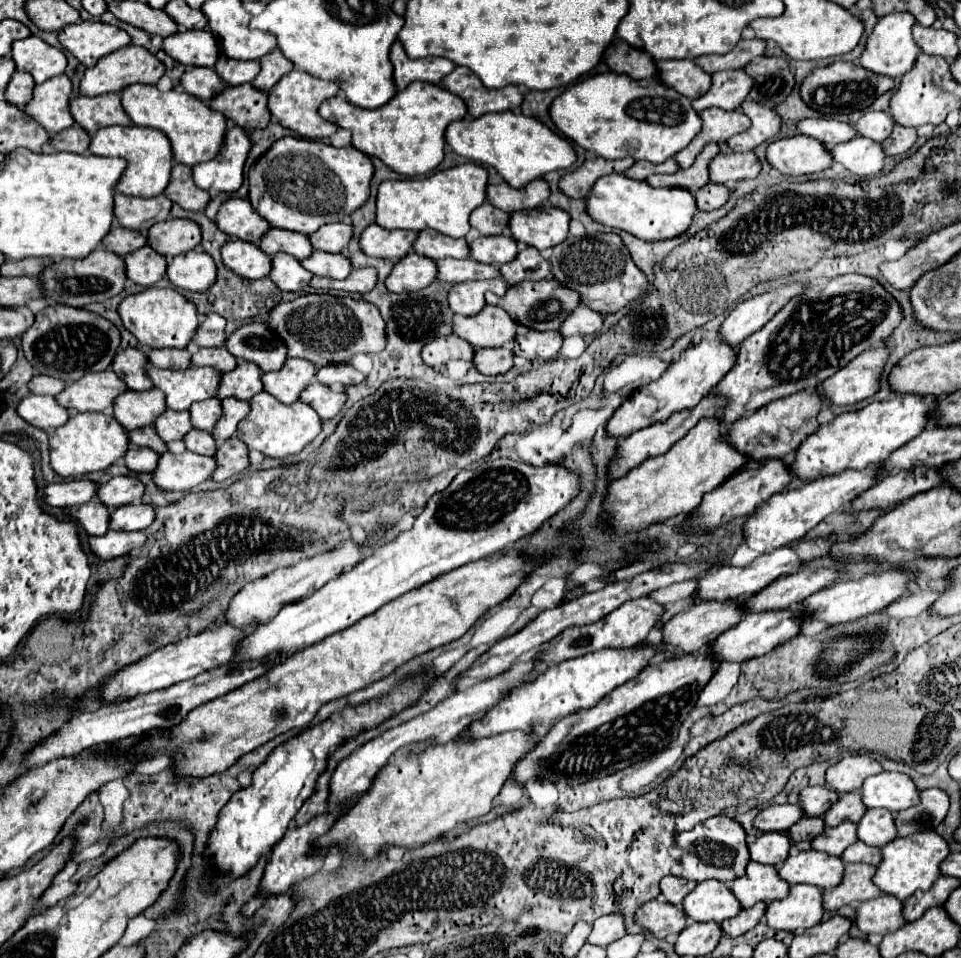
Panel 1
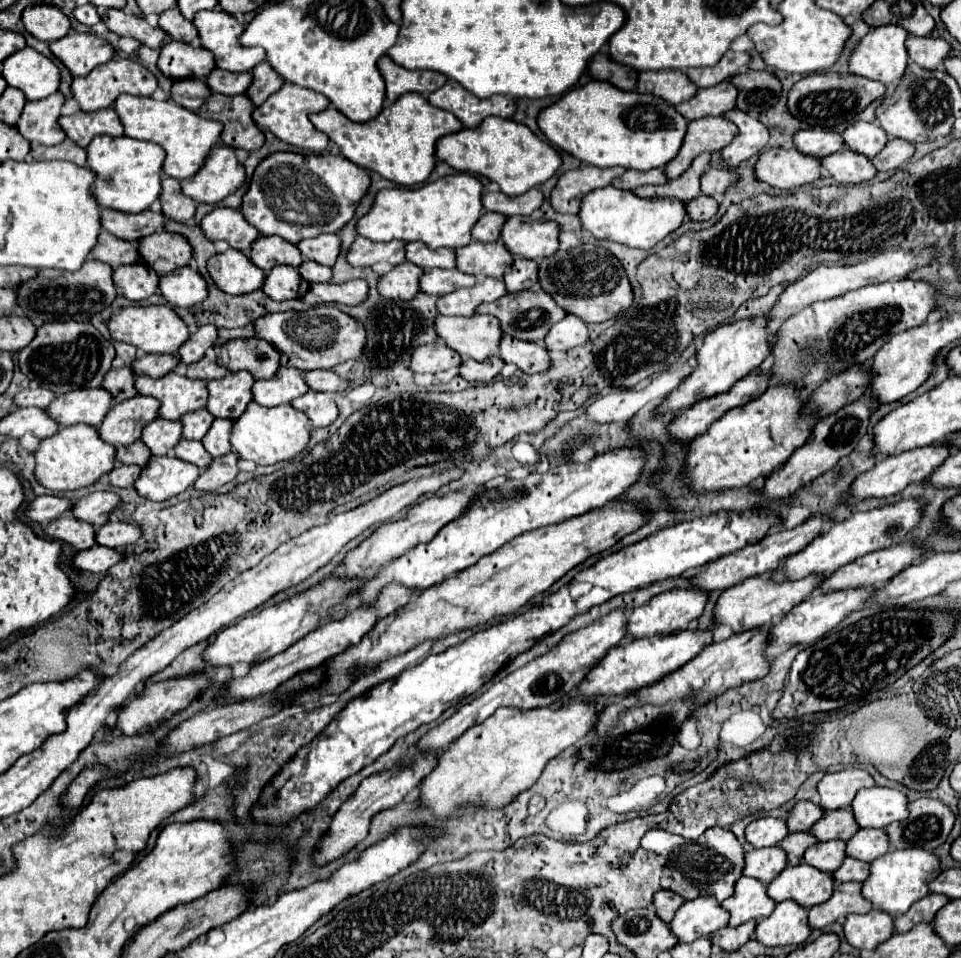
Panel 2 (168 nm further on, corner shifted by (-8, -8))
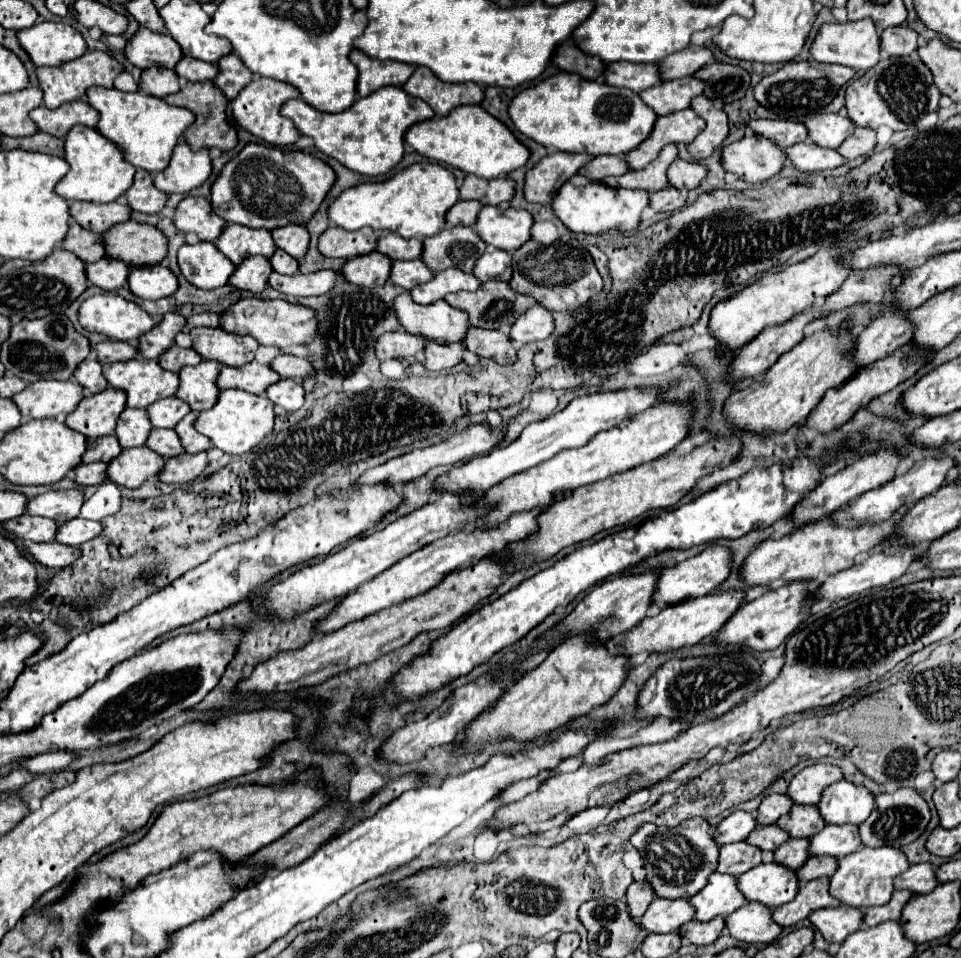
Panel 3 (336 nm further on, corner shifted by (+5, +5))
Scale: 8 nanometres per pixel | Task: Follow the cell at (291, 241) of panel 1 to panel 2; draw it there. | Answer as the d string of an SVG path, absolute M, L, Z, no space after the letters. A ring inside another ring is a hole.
M258 237L250 249L250 261L268 273L276 265L290 265L298 267L302 263L300 251L296 245L284 241L282 237Z

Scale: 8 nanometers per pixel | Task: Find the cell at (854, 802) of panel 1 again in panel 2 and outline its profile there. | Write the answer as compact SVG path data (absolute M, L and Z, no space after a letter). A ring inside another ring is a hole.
M840 809L840 811L826 811L820 821L816 821L810 827L810 833L818 841L848 841L854 833L858 831L856 821L852 821L852 811L850 809Z

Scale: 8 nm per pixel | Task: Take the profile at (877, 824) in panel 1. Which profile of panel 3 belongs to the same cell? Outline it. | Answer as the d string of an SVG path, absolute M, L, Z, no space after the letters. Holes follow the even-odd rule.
M827 824L819 834L815 834L811 838L811 856L817 854L829 854L835 858L843 858L851 852L855 852L857 848L861 848L863 844L859 844L859 826L855 824Z

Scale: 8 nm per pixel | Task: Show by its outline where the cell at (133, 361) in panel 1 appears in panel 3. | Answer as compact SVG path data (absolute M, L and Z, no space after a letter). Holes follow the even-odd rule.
M83 360L73 374L81 386L85 386L91 394L107 390L107 380L103 380L103 366L97 360Z

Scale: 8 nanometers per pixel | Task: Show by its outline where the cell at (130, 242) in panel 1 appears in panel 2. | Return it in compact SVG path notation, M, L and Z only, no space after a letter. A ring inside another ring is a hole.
M100 231L96 245L92 247L90 253L94 259L110 265L112 269L120 267L120 265L132 265L136 261L140 261L140 255L136 255L136 243L130 241L120 241L116 237L112 237L108 231Z

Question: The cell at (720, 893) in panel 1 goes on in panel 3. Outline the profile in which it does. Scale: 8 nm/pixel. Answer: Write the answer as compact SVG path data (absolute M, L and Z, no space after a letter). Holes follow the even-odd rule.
M655 898L639 922L647 932L665 934L677 932L677 928L687 924L691 918L695 918L695 908L691 908L691 902L687 898Z

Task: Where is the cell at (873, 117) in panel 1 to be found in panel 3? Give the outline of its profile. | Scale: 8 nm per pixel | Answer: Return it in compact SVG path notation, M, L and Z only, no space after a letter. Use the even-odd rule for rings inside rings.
M845 104L837 113L827 113L822 109L807 117L805 126L809 130L809 140L823 148L839 148L839 144L855 132L855 124L847 120Z

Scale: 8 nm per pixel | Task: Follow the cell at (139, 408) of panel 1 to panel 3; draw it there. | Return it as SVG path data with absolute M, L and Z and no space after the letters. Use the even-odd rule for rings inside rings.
M107 388L99 394L87 396L79 402L75 412L71 412L65 424L85 438L101 438L115 432L115 424L119 414L127 406L127 392L119 392L117 388Z

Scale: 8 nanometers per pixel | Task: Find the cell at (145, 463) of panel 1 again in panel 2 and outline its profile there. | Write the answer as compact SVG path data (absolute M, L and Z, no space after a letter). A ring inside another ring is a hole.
M120 465L120 467L114 467L110 473L108 473L108 485L112 487L132 487L136 477L140 475L140 469L138 465Z

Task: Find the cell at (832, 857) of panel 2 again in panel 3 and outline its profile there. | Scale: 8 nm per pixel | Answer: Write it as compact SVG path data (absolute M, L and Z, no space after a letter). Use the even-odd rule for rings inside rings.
M789 838L775 850L775 862L799 870L811 858L807 848L809 848L809 838Z

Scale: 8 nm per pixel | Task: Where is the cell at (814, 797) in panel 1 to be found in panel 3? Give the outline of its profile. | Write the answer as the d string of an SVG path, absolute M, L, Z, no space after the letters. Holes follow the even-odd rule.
M767 794L757 810L759 824L775 824L779 816L787 814L793 806L793 800L787 794Z

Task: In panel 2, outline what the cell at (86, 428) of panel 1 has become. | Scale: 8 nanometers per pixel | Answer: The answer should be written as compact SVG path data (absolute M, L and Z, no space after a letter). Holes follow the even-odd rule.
M90 425L60 427L52 437L42 439L34 451L36 467L34 477L40 485L52 491L74 491L96 483L102 475L110 473L116 463L116 449L96 437L96 429Z

